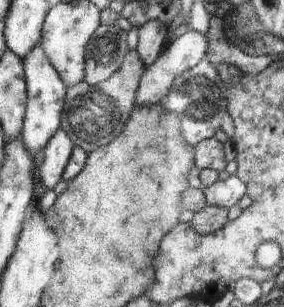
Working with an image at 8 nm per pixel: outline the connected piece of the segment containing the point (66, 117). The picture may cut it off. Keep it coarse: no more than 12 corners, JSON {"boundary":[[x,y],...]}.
{"boundary":[[138,52],[100,87],[67,91],[63,131],[91,153],[122,134],[145,74]]}

